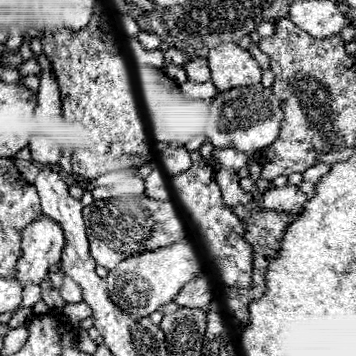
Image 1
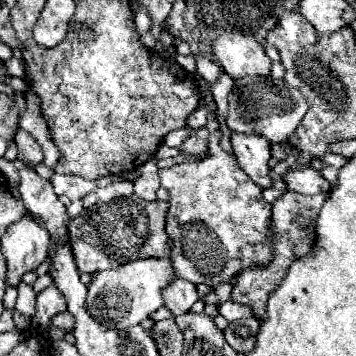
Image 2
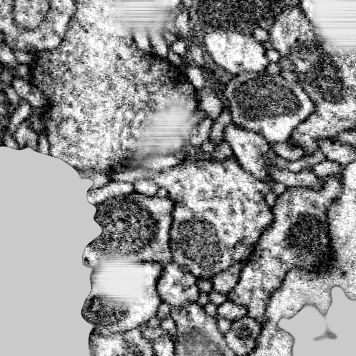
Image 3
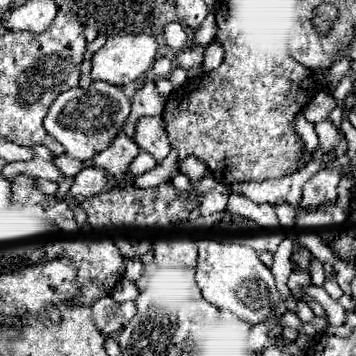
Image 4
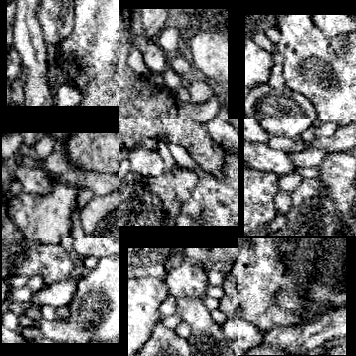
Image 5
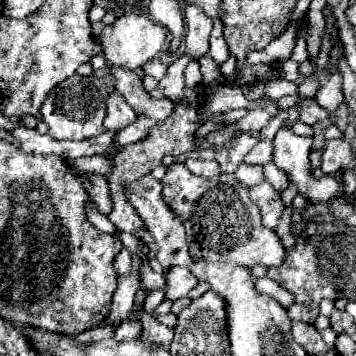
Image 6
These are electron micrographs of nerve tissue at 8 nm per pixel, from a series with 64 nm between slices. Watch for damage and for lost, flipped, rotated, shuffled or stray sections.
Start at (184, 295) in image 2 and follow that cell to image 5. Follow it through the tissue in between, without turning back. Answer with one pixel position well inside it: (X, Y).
(187, 280)

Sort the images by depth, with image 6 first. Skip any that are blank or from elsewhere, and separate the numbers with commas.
6, 5, 4, 3, 2, 1

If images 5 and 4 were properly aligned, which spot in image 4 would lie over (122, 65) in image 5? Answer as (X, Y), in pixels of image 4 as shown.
(225, 69)

